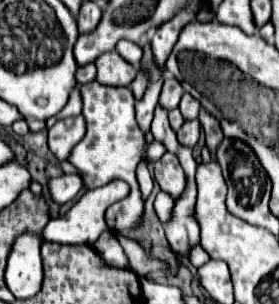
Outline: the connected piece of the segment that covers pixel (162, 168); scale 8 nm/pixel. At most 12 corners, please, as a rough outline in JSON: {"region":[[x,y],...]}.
{"region":[[164,153],[156,161],[154,179],[174,199],[186,177],[178,157]]}

